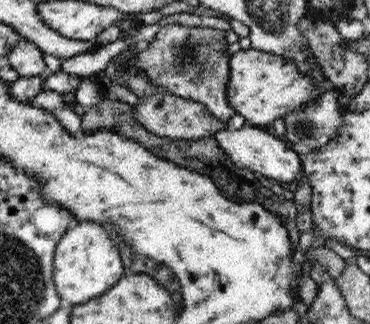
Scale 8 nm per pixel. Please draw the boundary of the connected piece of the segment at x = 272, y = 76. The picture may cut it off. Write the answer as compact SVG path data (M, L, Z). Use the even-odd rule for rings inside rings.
M239 48L228 58L228 74L227 105L237 115L251 121L253 126L274 123L287 112L301 109L303 104L311 104L319 96L311 79L301 77L294 62L268 52Z

